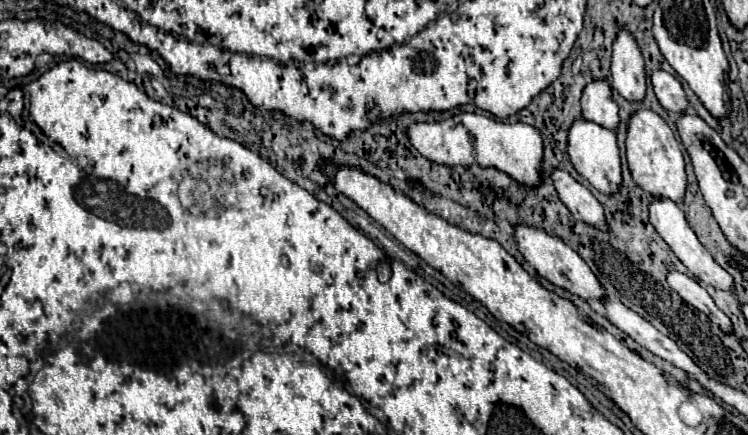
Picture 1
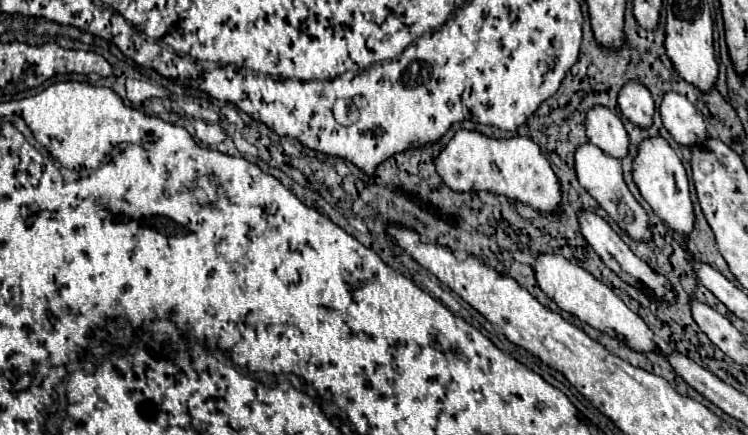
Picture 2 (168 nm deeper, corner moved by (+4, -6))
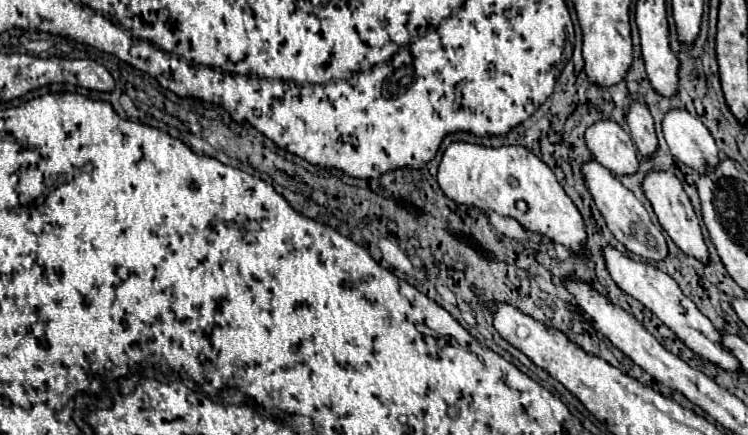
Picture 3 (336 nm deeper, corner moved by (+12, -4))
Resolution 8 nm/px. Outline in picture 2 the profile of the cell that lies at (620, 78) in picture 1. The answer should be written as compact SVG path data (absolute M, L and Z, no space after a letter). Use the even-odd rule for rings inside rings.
M628 82L622 86L618 104L622 110L622 116L628 118L632 124L640 128L650 128L654 122L654 100L646 86L640 86L638 82Z

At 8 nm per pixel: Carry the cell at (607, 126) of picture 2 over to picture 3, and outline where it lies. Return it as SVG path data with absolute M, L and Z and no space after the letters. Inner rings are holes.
M600 120L588 126L586 146L592 152L592 158L616 176L634 174L638 168L636 146L628 132L624 132L614 120Z

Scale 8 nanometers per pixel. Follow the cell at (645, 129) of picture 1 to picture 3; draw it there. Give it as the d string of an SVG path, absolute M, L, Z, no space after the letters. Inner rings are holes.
M650 170L650 172L646 172L646 176L642 180L642 190L644 190L644 196L650 200L650 204L654 208L654 214L658 216L660 226L668 232L672 242L682 252L698 258L700 262L708 262L708 250L706 250L706 244L704 244L704 238L702 238L698 218L694 214L690 198L686 196L678 176L672 170Z

